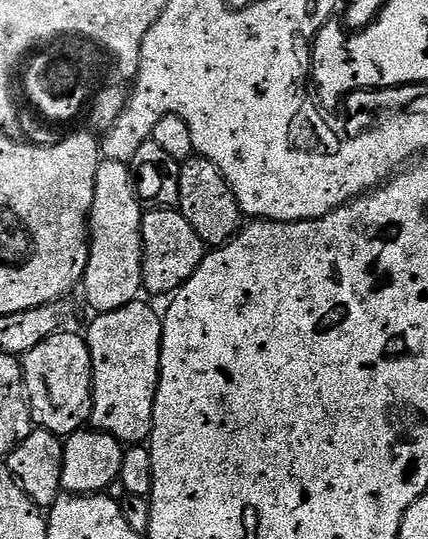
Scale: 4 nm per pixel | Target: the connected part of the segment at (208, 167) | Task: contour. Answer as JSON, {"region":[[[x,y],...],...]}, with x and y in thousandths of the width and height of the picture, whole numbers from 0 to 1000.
{"region":[[[451,291],[416,310],[414,388],[449,416],[458,438],[491,460],[526,456],[556,436],[570,417],[570,399],[542,349],[523,334],[514,312],[484,293]]]}

